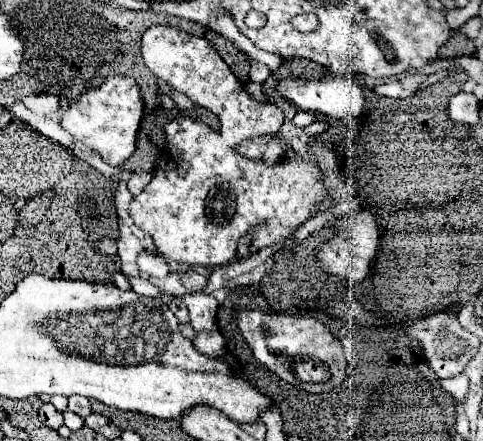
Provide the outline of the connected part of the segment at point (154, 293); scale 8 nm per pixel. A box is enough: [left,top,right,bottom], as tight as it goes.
[126,276,170,302]

